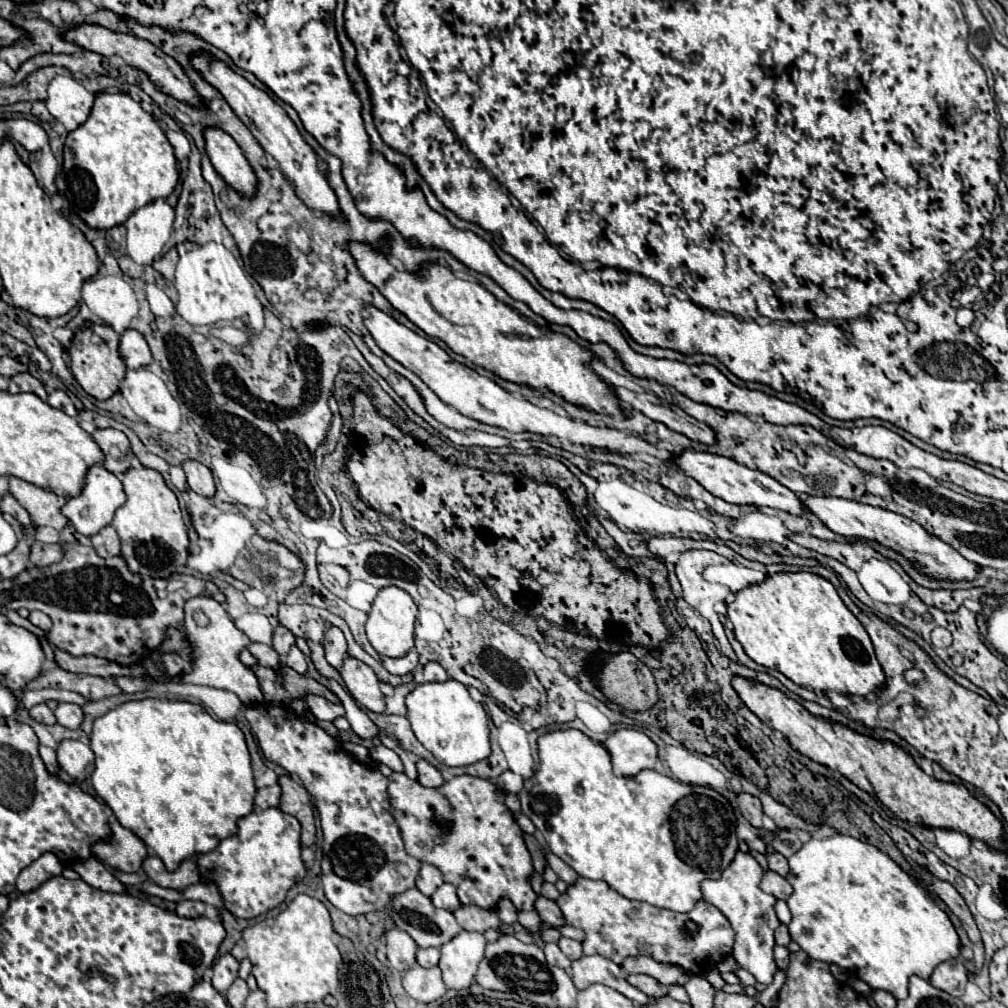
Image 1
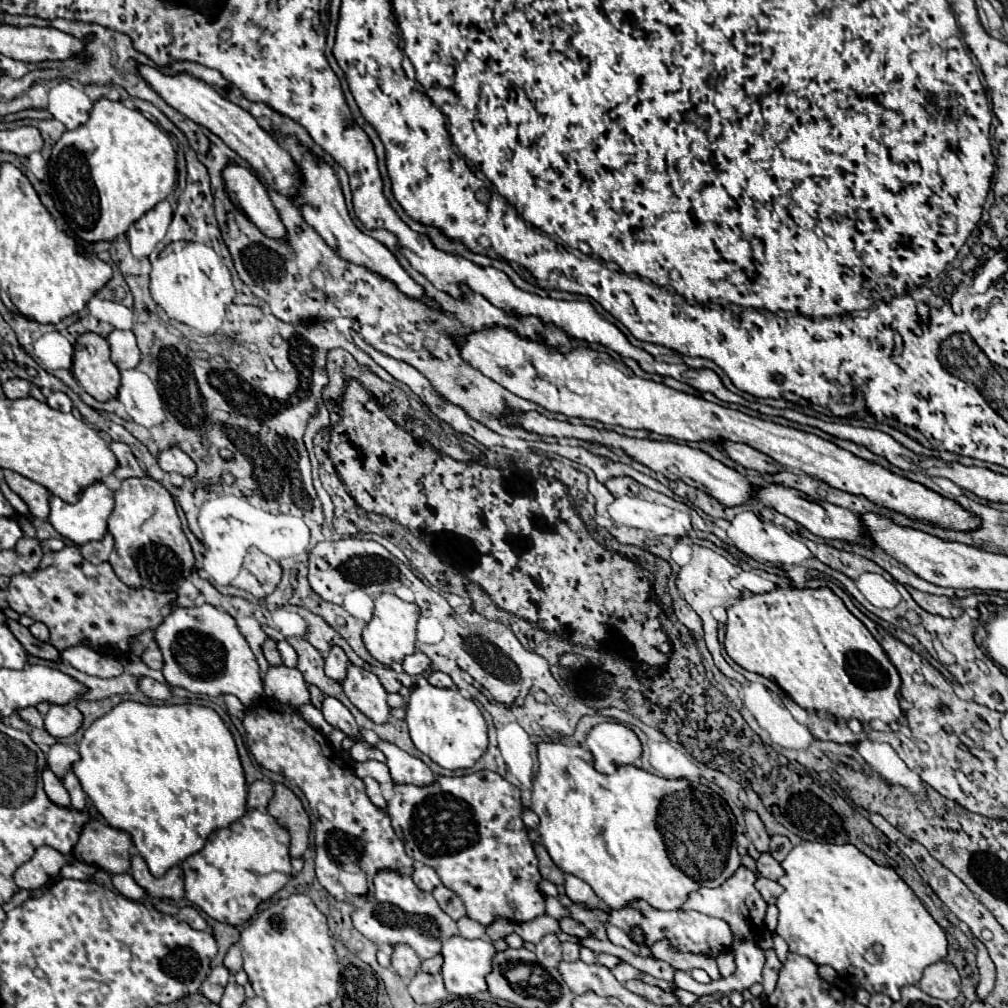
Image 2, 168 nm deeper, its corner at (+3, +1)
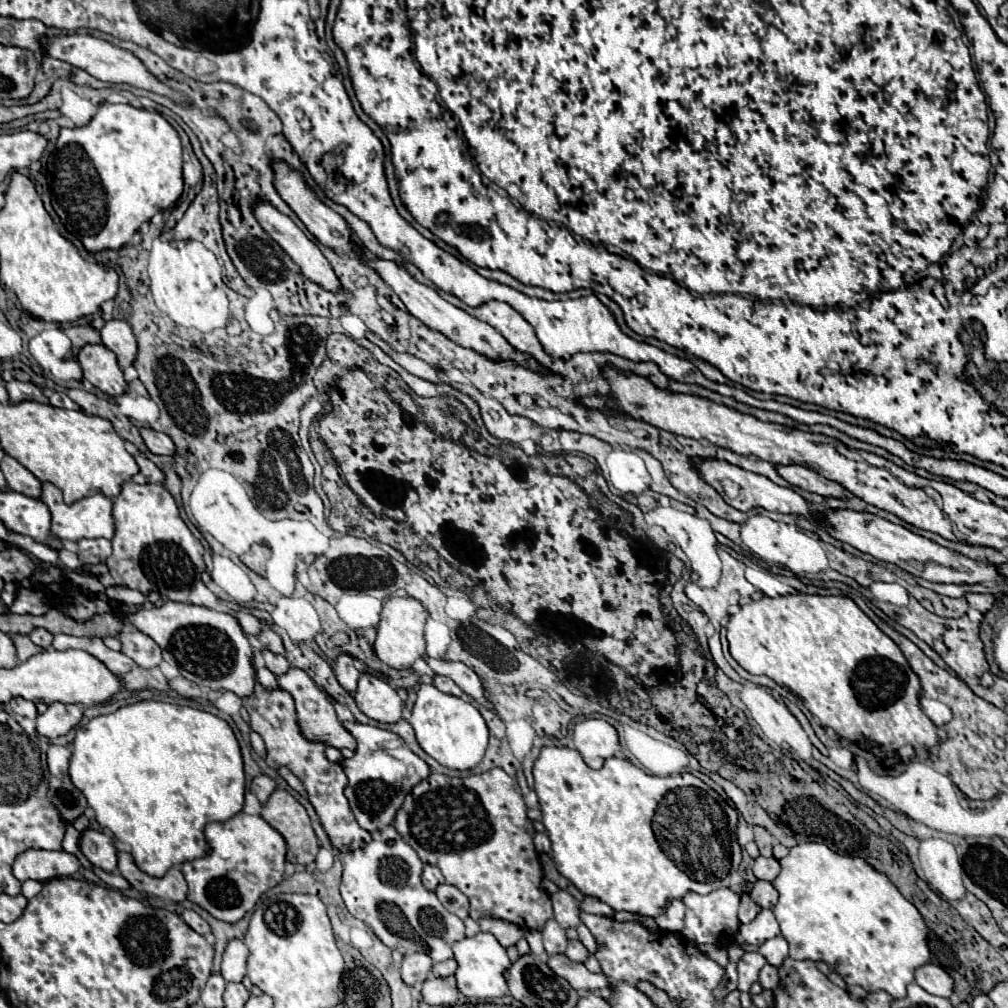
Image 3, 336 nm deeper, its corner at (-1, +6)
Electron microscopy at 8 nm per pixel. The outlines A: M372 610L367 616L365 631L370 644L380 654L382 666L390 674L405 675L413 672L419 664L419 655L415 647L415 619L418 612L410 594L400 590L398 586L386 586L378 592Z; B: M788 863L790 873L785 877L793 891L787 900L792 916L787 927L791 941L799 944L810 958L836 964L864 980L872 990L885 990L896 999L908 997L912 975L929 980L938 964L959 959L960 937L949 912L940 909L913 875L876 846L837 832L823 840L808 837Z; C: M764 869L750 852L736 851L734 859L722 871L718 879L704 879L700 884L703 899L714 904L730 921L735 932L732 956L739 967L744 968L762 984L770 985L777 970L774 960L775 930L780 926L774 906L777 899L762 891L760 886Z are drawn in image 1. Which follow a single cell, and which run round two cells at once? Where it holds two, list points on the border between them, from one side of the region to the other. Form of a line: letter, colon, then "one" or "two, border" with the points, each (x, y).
A: two, border (413, 650), (408, 650), (400, 657), (389, 657), (386, 655), (381, 657)
B: one
C: one

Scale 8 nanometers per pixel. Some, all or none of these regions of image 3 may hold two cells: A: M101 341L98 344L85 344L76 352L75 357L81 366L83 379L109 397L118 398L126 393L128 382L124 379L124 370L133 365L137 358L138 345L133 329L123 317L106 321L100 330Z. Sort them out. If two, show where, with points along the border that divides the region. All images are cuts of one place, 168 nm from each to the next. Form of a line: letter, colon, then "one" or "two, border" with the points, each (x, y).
A: two, border (100, 342), (104, 343), (114, 353), (117, 364), (123, 370)

